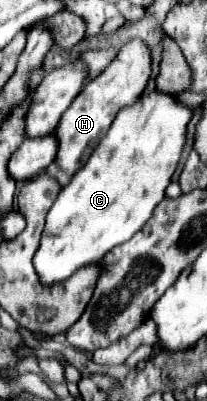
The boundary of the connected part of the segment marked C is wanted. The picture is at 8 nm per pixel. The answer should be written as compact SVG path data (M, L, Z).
M152 91L134 105L120 109L108 135L90 155L88 163L62 187L46 215L34 269L42 285L66 281L80 267L100 261L110 249L132 239L152 217L182 155L190 109L176 103L172 93Z

